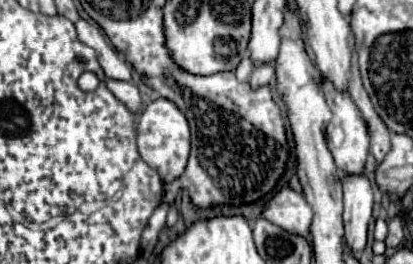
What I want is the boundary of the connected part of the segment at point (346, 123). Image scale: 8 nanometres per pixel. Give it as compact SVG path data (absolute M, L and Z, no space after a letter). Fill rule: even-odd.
M324 82L322 84L326 102L332 110L332 120L326 126L326 138L328 138L328 148L334 156L334 162L338 166L340 172L344 174L362 174L364 166L366 166L366 158L368 158L368 126L364 124L364 118L360 116L360 110L356 108L356 104L352 104L352 98L348 92L338 92L332 84Z

